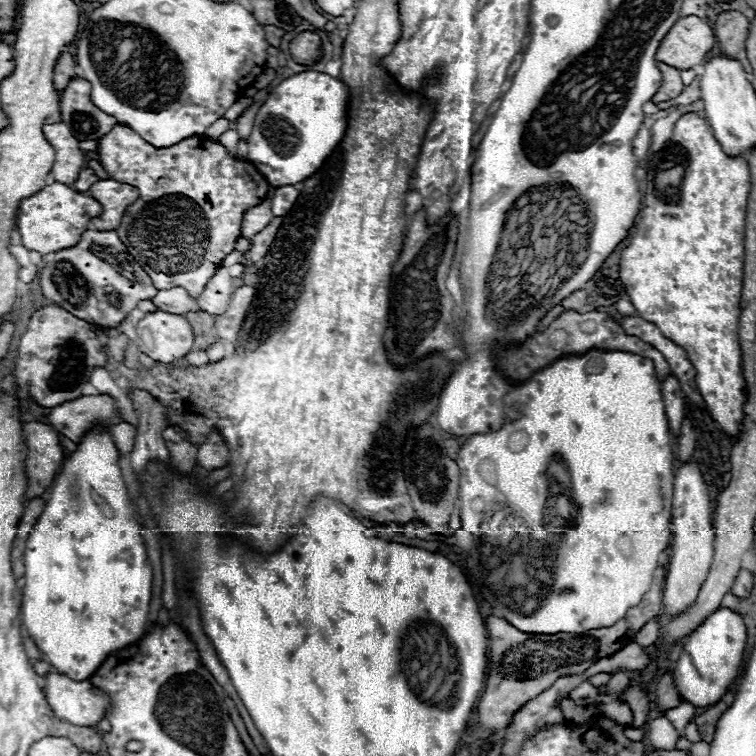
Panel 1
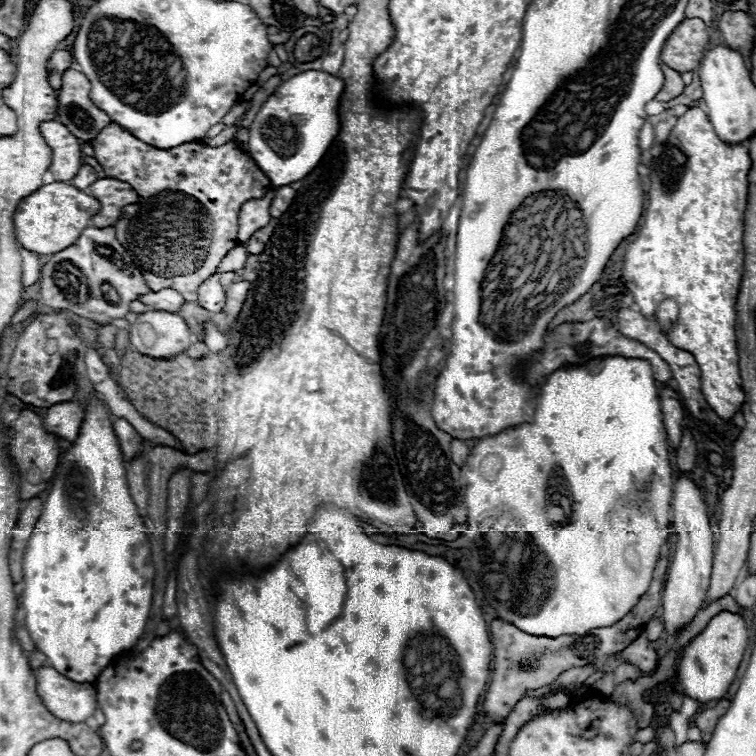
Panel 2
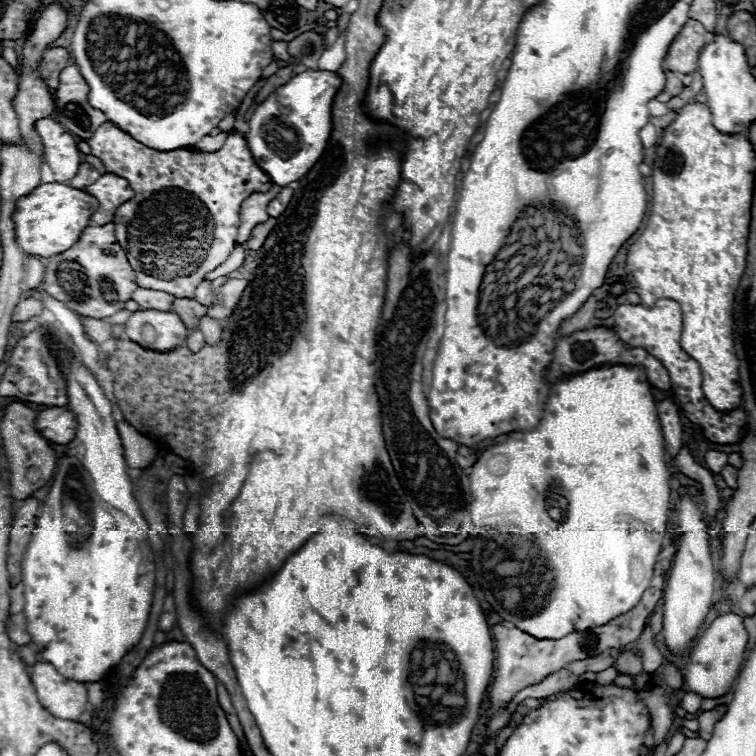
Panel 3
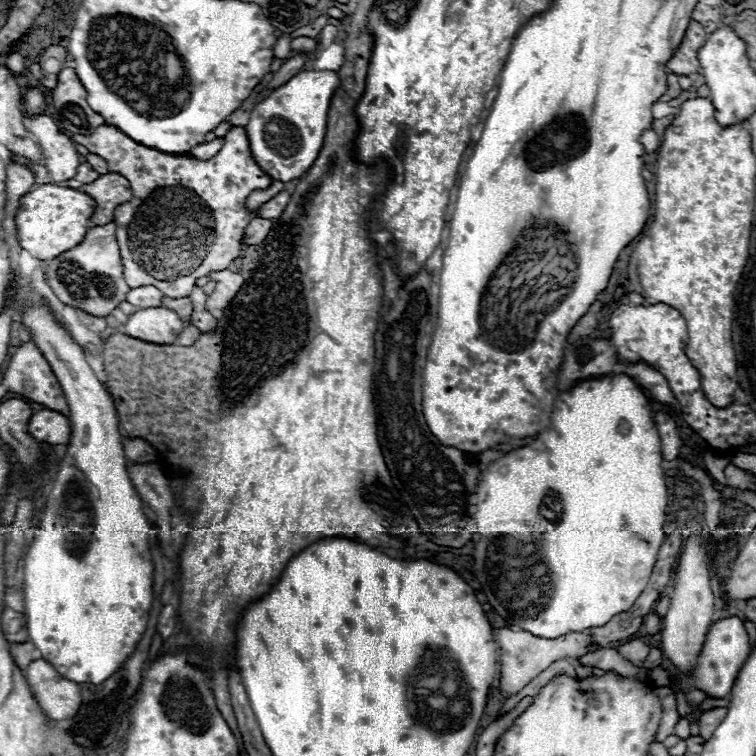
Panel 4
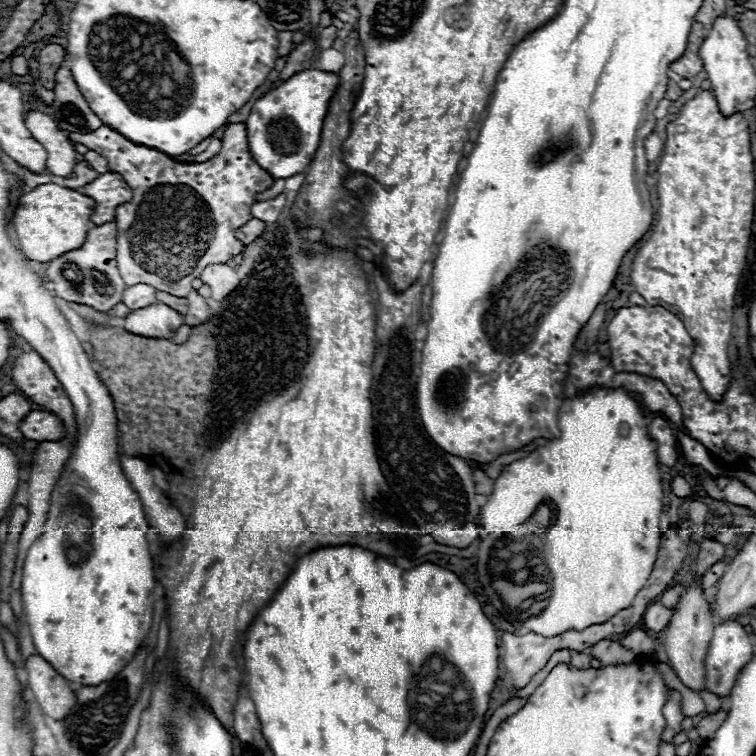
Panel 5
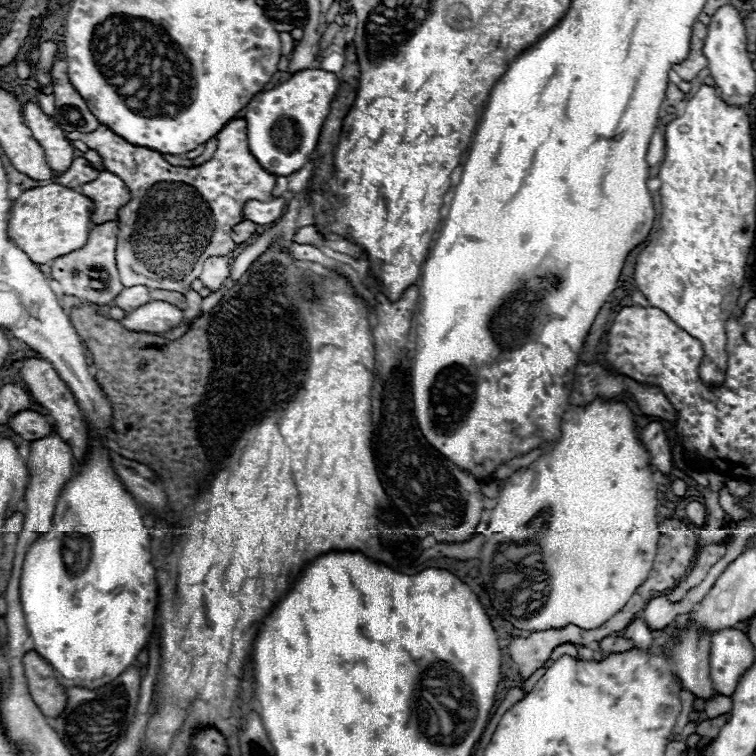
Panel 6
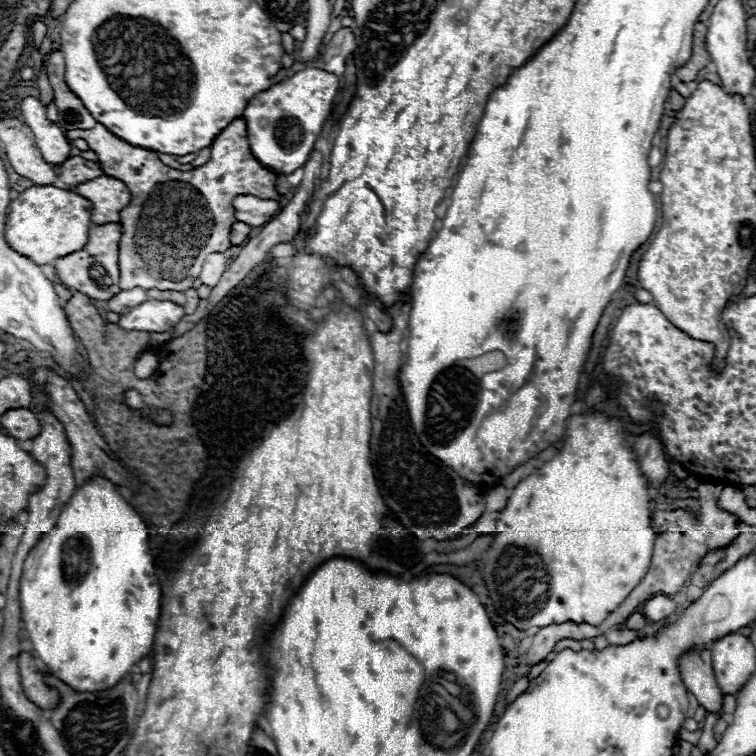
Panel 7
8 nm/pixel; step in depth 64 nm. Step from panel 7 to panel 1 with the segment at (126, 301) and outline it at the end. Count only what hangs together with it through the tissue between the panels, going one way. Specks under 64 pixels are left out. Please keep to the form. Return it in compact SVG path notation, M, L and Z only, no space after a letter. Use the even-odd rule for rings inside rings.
M170 288L170 290L160 290L154 298L152 298L152 302L160 308L160 310L164 310L164 312L178 312L178 314L182 314L182 316L186 316L188 312L198 312L198 310L202 310L200 306L198 306L198 302L184 290L184 288Z

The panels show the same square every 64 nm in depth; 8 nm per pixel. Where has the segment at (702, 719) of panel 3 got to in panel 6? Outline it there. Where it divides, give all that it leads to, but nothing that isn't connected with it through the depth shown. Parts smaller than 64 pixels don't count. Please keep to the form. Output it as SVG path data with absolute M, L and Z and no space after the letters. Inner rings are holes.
M716 716L716 718L708 718L708 720L702 720L698 726L696 726L696 734L698 736L706 736L710 740L714 740L718 736L718 732L722 730L722 726L726 724L726 716Z

